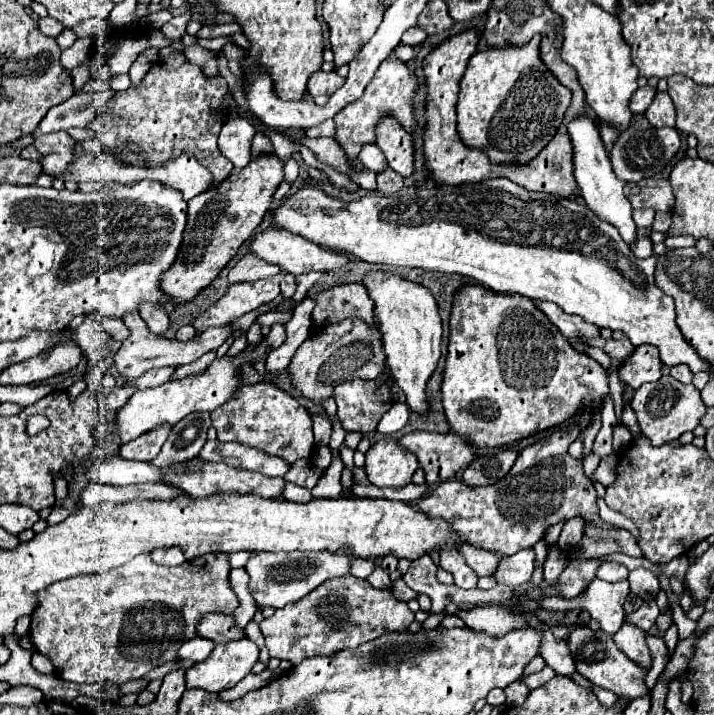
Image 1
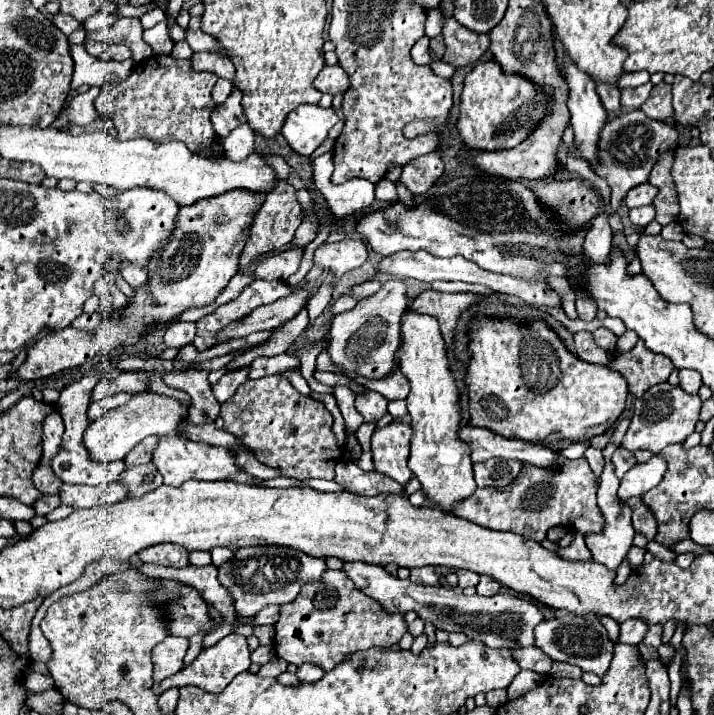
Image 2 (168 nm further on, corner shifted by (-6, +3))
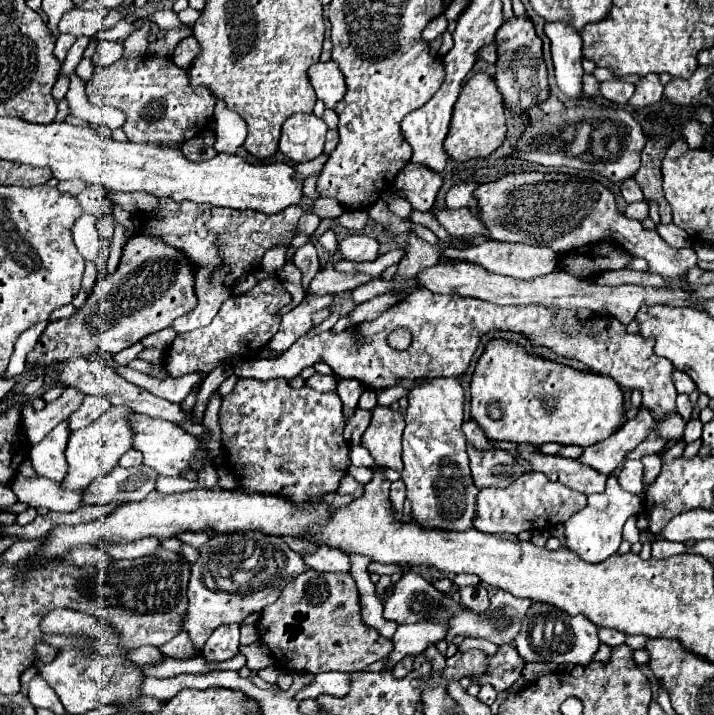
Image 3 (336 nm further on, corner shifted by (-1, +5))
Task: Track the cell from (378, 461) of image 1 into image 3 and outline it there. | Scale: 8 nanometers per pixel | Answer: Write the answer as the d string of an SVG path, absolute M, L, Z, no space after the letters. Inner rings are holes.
M375 406L371 410L371 424L361 438L361 446L369 450L379 466L403 470L401 462L401 434L405 428L403 414L387 406Z

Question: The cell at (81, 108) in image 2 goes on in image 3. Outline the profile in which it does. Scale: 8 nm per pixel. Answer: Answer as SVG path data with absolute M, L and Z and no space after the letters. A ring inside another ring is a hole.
M81 58L81 62L77 64L75 72L77 72L77 76L79 76L81 80L89 82L89 80L91 80L91 76L93 76L93 72L95 72L95 66L93 66L93 60L89 60L89 58Z

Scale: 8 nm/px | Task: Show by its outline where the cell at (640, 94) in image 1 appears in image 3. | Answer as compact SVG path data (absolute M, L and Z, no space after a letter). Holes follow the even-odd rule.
M605 80L599 84L599 94L615 104L627 104L633 92L635 92L635 86L625 80Z

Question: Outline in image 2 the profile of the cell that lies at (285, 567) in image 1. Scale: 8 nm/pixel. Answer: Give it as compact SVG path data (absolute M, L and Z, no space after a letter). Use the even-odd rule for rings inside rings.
M248 546L234 552L234 558L218 568L220 584L232 594L236 616L256 616L264 606L294 602L304 584L314 584L326 572L324 558L312 558L286 546Z

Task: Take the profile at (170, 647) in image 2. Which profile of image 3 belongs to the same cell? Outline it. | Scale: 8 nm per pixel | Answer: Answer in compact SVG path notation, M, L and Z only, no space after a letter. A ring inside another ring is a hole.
M143 646L137 650L129 650L125 658L133 660L135 664L157 664L163 658L163 654L155 646Z

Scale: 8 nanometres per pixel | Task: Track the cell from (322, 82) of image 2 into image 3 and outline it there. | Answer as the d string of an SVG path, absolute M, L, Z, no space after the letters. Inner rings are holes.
M329 60L329 62L317 62L309 66L307 76L311 80L311 86L317 94L319 100L323 100L325 108L335 108L335 104L345 96L345 78L339 66Z

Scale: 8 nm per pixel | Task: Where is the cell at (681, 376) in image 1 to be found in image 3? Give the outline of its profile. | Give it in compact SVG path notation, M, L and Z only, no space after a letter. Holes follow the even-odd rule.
M679 370L673 372L673 384L675 384L677 392L683 392L683 394L691 394L693 390L697 390L695 382L685 372L679 372Z

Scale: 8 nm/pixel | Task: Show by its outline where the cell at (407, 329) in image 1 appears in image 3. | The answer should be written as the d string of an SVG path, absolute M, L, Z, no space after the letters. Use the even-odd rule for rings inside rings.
M433 378L427 380L421 386L415 386L409 390L409 406L405 412L405 432L403 432L403 464L405 470L401 472L401 478L407 486L407 500L411 502L411 516L413 522L417 522L421 528L431 530L469 530L473 528L473 516L475 516L475 500L479 490L473 484L471 472L469 472L469 458L465 452L465 436L461 430L463 424L463 406L465 406L465 394L461 388L459 378Z

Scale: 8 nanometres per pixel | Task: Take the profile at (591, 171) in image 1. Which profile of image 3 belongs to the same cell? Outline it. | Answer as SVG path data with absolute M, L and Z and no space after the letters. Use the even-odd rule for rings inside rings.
M545 22L545 34L551 40L557 86L571 98L581 96L581 36L567 22Z

